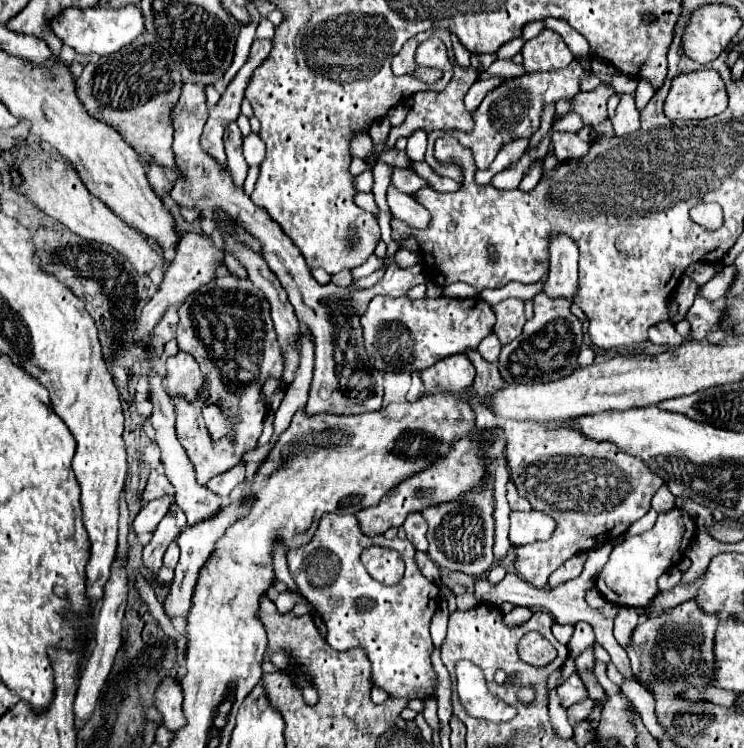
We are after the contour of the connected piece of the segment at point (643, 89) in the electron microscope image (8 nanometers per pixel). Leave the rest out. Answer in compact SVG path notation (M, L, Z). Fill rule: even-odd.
M640 81L638 87L636 87L636 105L638 105L638 109L644 107L652 99L652 95L654 95L654 89L650 87L650 83Z

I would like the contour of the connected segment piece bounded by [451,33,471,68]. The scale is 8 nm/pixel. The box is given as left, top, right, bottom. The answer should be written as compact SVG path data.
M451 33L451 40L456 57L456 63L458 63L463 68L468 68L471 65L471 53L469 51L466 51L466 49L464 49L464 47L462 47L460 43L458 43L458 38L456 37L456 35L454 35L454 33Z

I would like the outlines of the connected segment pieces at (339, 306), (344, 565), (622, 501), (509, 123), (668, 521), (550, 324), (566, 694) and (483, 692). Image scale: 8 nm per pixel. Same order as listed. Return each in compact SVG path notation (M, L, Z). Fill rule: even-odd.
M184 83L182 95L178 105L174 107L174 153L176 163L182 169L182 175L176 179L176 185L172 189L172 199L178 205L184 207L198 207L204 211L206 217L212 215L212 209L226 211L232 219L238 221L248 233L252 233L256 239L262 241L264 259L268 267L276 273L282 287L288 291L288 299L298 315L300 323L306 323L306 327L314 335L316 343L316 365L314 365L314 379L310 385L310 397L306 405L306 413L336 413L336 415L348 415L348 413L364 413L364 411L378 411L382 409L382 371L374 369L370 363L370 357L366 355L366 349L362 347L362 325L360 317L362 311L366 311L370 299L374 295L390 295L400 297L406 295L410 287L416 283L428 283L428 277L424 273L422 265L402 269L394 261L390 263L390 269L386 269L386 275L370 289L356 289L352 285L338 287L334 283L318 285L312 273L308 271L302 253L298 247L282 235L280 227L270 219L270 215L256 207L250 197L244 193L242 187L234 187L234 181L230 179L230 171L224 167L218 167L206 151L200 147L200 135L208 119L208 107L206 107L206 95L204 89L192 83Z
M328 513L320 519L310 543L288 553L288 567L300 593L322 617L328 629L326 641L334 649L364 647L372 663L372 683L376 687L382 687L392 697L426 699L434 693L436 685L430 665L434 647L428 627L440 597L438 587L420 573L414 555L416 549L408 539L386 539L384 535L368 537L360 531L354 515ZM370 545L396 549L402 555L406 573L400 583L382 585L366 573L360 553Z
M508 419L502 423L502 431L510 481L516 485L518 493L530 501L534 511L542 511L556 521L554 537L516 549L516 573L526 583L538 589L546 587L550 573L556 571L572 555L590 551L624 535L634 521L638 521L650 511L650 499L662 485L662 479L658 475L652 475L652 471L642 463L642 459L618 451L618 447L614 447L612 443L590 441L582 433L578 435L578 431L574 429L562 427L556 431L548 431L546 427L542 427L542 423L538 425L534 421Z
M572 61L570 67L550 71L550 73L528 73L524 77L508 79L494 91L490 91L482 105L472 111L474 129L472 131L450 131L462 145L470 147L476 159L478 169L490 167L498 151L504 143L520 137L532 137L540 129L540 113L546 103L554 103L562 97L574 97L580 91L580 77L584 77L584 69L578 61Z
M672 509L660 513L656 525L636 537L626 537L624 543L616 545L610 553L608 563L596 577L596 587L600 593L618 607L648 607L650 601L658 595L658 577L670 567L678 565L686 547L696 535L696 523L682 509Z
M538 293L534 299L534 317L526 321L522 335L504 345L498 369L506 383L546 383L572 375L578 367L578 351L582 347L582 323L570 313L570 301L550 299ZM560 359L560 361L556 361Z
M576 673L570 675L570 679L558 687L558 697L560 697L564 707L572 707L574 703L580 703L582 699L588 699L586 687L584 687L582 679L578 679Z
M460 660L456 664L455 674L456 691L468 715L495 723L510 721L516 716L514 707L502 703L489 692L479 667L468 660Z

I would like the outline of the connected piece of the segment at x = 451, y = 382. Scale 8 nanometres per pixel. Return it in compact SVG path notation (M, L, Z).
M450 355L450 359L442 359L442 363L434 363L434 367L428 367L426 371L420 371L420 379L426 387L426 395L430 391L460 391L472 385L474 381L474 365L470 359L462 355Z

